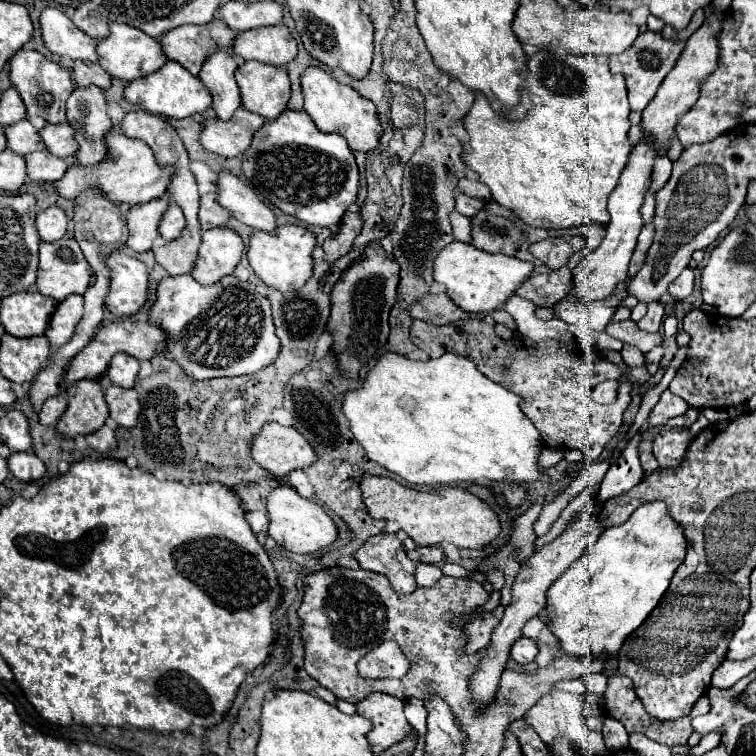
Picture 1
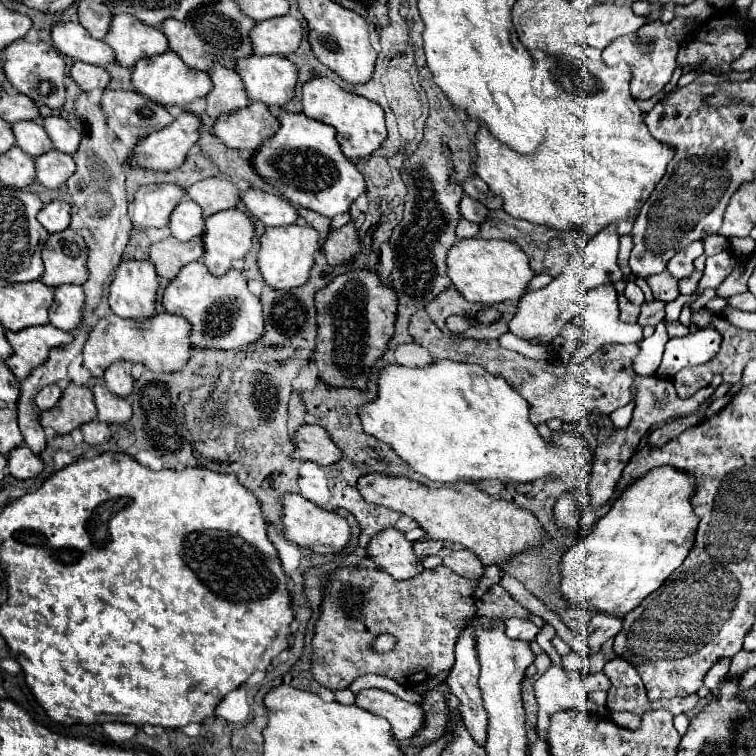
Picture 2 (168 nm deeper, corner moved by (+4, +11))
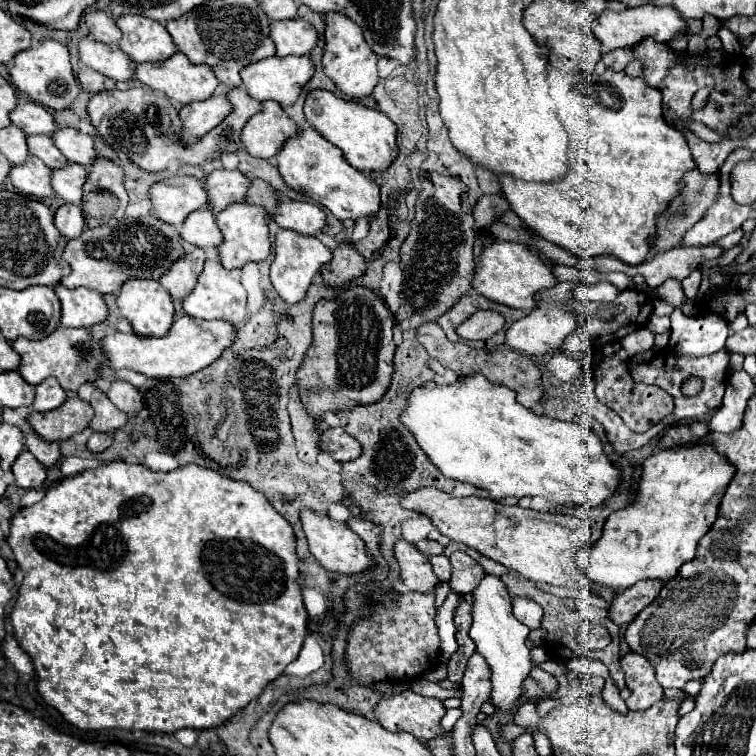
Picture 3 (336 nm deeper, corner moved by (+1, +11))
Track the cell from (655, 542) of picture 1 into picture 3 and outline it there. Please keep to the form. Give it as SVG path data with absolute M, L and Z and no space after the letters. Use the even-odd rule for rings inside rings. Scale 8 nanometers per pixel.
M711 438L653 454L643 466L639 500L607 518L603 536L595 546L577 554L577 564L593 582L617 592L647 578L671 580L685 562L693 560L699 538L717 520L719 504L733 476L735 466L717 452Z

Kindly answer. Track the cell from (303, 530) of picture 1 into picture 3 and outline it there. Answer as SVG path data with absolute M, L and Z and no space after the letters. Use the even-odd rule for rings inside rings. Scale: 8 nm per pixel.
M307 508L301 514L301 524L303 524L303 532L309 540L309 550L319 560L319 564L323 568L327 568L331 572L339 572L343 576L355 576L355 574L361 574L361 572L375 568L375 562L367 554L365 542L345 524L339 524L339 522L331 520L329 516L321 516L321 514L307 510Z

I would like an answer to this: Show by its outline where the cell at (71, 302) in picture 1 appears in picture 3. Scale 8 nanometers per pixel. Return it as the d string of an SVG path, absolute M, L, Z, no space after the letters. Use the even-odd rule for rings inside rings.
M55 286L55 294L61 300L61 324L63 326L85 326L91 328L109 316L109 308L103 294L89 288L65 288Z

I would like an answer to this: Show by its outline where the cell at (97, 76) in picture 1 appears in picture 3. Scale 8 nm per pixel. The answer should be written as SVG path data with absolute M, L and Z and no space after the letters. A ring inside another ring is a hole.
M81 68L79 70L79 84L85 92L89 94L99 94L103 90L113 90L115 88L115 82L91 68Z

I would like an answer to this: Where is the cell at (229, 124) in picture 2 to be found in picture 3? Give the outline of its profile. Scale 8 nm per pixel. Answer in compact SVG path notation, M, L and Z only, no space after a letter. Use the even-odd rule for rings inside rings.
M267 100L263 102L261 112L245 124L241 142L251 156L269 160L283 148L289 138L297 134L297 124L283 112L283 108L277 102Z

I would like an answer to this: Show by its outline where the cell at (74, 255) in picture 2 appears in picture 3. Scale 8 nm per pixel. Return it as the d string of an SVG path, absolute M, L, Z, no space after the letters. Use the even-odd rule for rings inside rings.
M145 214L137 220L125 216L117 226L85 228L75 240L69 240L63 252L63 260L71 264L71 274L61 280L67 288L85 286L101 294L117 294L125 280L131 278L153 278L159 280L179 256L183 256L183 238L177 228L163 224L153 214Z

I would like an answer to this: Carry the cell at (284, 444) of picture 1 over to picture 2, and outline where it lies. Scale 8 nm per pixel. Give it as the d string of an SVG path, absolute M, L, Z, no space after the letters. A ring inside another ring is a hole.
M312 424L300 426L294 432L292 442L294 442L292 460L310 460L326 466L336 462L342 456L342 452L330 440L328 432L320 426L312 426Z

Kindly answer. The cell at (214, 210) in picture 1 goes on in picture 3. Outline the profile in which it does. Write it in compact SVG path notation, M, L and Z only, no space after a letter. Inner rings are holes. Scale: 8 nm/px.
M213 170L205 180L205 190L209 194L213 212L225 210L229 204L243 202L249 190L249 180L239 170Z

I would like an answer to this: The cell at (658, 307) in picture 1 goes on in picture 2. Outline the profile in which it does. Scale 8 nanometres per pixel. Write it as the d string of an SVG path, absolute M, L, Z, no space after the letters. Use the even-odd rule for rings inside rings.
M662 272L662 274L650 276L648 284L650 284L656 300L672 302L672 300L678 298L678 282L670 276L670 272Z

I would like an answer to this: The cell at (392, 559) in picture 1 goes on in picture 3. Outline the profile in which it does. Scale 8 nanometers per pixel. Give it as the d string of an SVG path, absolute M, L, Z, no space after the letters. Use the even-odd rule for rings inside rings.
M397 540L395 544L395 558L401 566L401 578L403 582L415 590L415 592L431 592L439 584L433 566L429 562L429 556L419 552L411 542Z

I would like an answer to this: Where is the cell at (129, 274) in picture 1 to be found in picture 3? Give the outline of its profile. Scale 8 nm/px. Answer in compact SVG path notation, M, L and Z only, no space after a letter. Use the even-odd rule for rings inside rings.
M127 280L117 296L123 318L139 336L161 338L171 330L173 300L155 280Z

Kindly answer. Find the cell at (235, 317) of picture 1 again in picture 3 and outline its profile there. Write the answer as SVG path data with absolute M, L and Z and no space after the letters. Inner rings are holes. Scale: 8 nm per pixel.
M207 260L195 290L183 302L183 310L193 318L221 318L231 322L233 326L239 326L245 320L245 306L247 306L247 292L239 278L241 278L239 268L227 270L219 262Z

